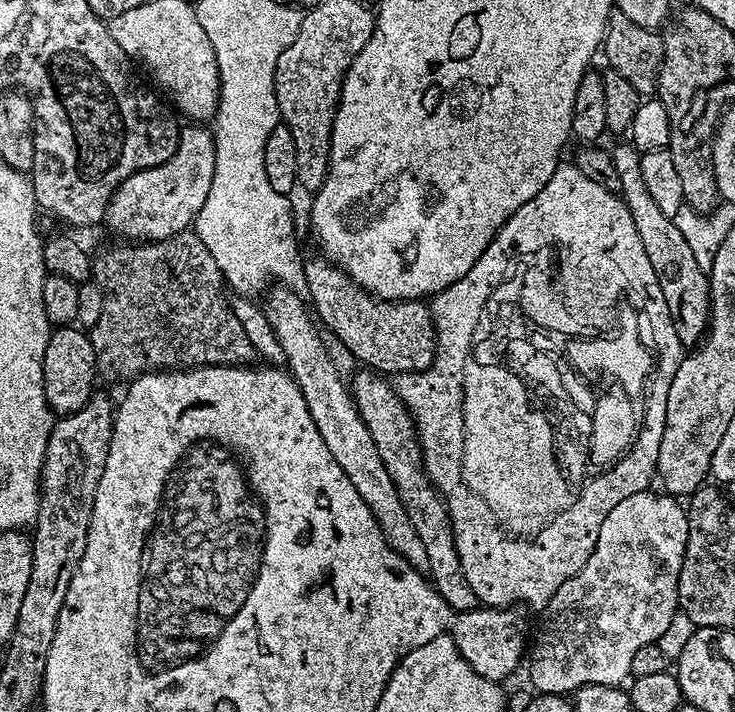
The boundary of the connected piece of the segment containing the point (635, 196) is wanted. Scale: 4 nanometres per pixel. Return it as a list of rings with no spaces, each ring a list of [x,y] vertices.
[[[624,142],[611,149],[615,173],[621,179],[622,188],[619,195],[624,197],[634,224],[638,226],[638,236],[642,238],[642,246],[646,249],[646,258],[650,258],[650,266],[654,266],[654,274],[658,278],[658,286],[662,286],[662,298],[666,298],[666,306],[670,310],[670,318],[674,322],[674,330],[680,339],[680,347],[692,350],[703,341],[708,322],[712,318],[712,291],[708,285],[708,272],[700,263],[701,257],[692,247],[683,227],[673,217],[662,214],[662,210],[654,202],[654,198],[642,178],[642,155],[630,142]]]

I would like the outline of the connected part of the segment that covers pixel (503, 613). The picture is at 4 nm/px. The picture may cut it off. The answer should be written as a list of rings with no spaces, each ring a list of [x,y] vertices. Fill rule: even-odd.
[[[478,606],[474,611],[459,612],[453,617],[450,635],[455,638],[459,652],[470,662],[471,668],[487,680],[504,681],[519,666],[523,654],[525,657],[528,646],[526,636],[528,634],[529,637],[530,628],[528,632],[526,616],[522,611],[516,606]]]

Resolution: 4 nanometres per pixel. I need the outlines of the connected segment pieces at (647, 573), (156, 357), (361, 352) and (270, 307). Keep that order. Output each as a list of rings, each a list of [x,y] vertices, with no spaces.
[[[660,490],[630,494],[630,498],[622,498],[622,502],[618,502],[618,506],[614,506],[614,510],[610,510],[610,514],[606,514],[606,522],[602,522],[602,530],[598,530],[598,542],[586,562],[586,566],[582,566],[582,570],[578,570],[578,574],[574,574],[574,578],[562,582],[562,586],[558,586],[558,594],[554,594],[554,598],[550,598],[548,605],[542,609],[541,616],[544,617],[540,620],[540,629],[537,632],[535,629],[534,632],[534,638],[536,634],[536,645],[534,643],[531,645],[530,658],[532,654],[532,665],[528,668],[528,676],[532,679],[532,684],[536,687],[535,691],[537,693],[545,696],[563,696],[575,693],[577,688],[590,686],[591,684],[615,684],[620,686],[625,683],[624,679],[627,681],[632,676],[630,661],[634,659],[634,653],[641,646],[657,643],[661,639],[659,636],[667,637],[672,626],[672,619],[680,608],[678,582],[687,537],[688,513],[685,505],[677,497],[667,495]]]
[[[185,230],[168,236],[165,240],[149,240],[147,242],[120,242],[117,248],[108,248],[99,257],[94,260],[94,276],[98,281],[100,289],[104,292],[104,301],[102,302],[102,314],[98,322],[91,325],[90,335],[92,345],[94,346],[94,358],[96,359],[96,371],[101,377],[108,380],[124,380],[131,382],[138,376],[143,376],[145,372],[167,372],[169,370],[187,370],[198,368],[209,364],[226,364],[229,366],[244,366],[249,363],[248,360],[254,356],[254,351],[250,340],[246,336],[238,318],[235,317],[234,310],[229,297],[224,297],[226,285],[224,276],[218,270],[218,262],[214,262],[210,250],[202,246],[202,242],[196,237],[195,231]]]
[[[319,259],[307,261],[302,268],[302,280],[308,283],[307,299],[323,327],[346,344],[357,362],[380,374],[421,372],[431,366],[436,356],[436,327],[431,307],[423,299],[382,300],[358,286],[333,261]]]
[[[275,288],[271,289],[272,297],[269,298],[268,304],[266,303],[268,320],[285,352],[287,369],[302,390],[302,398],[306,398],[310,418],[314,418],[314,426],[318,426],[322,442],[326,442],[326,450],[334,454],[334,462],[342,466],[342,471],[345,472],[346,478],[350,478],[354,490],[358,490],[362,502],[370,506],[380,532],[389,546],[398,550],[398,554],[402,554],[402,558],[406,558],[410,566],[414,566],[419,572],[427,573],[428,559],[422,546],[422,538],[418,538],[418,530],[414,530],[406,514],[406,506],[402,506],[402,498],[398,498],[394,478],[390,478],[390,474],[386,474],[386,466],[382,466],[378,446],[374,446],[374,438],[370,438],[370,430],[358,414],[345,377],[331,362],[325,347],[322,346],[319,337],[321,329],[305,297],[301,293],[300,297],[292,288]]]

